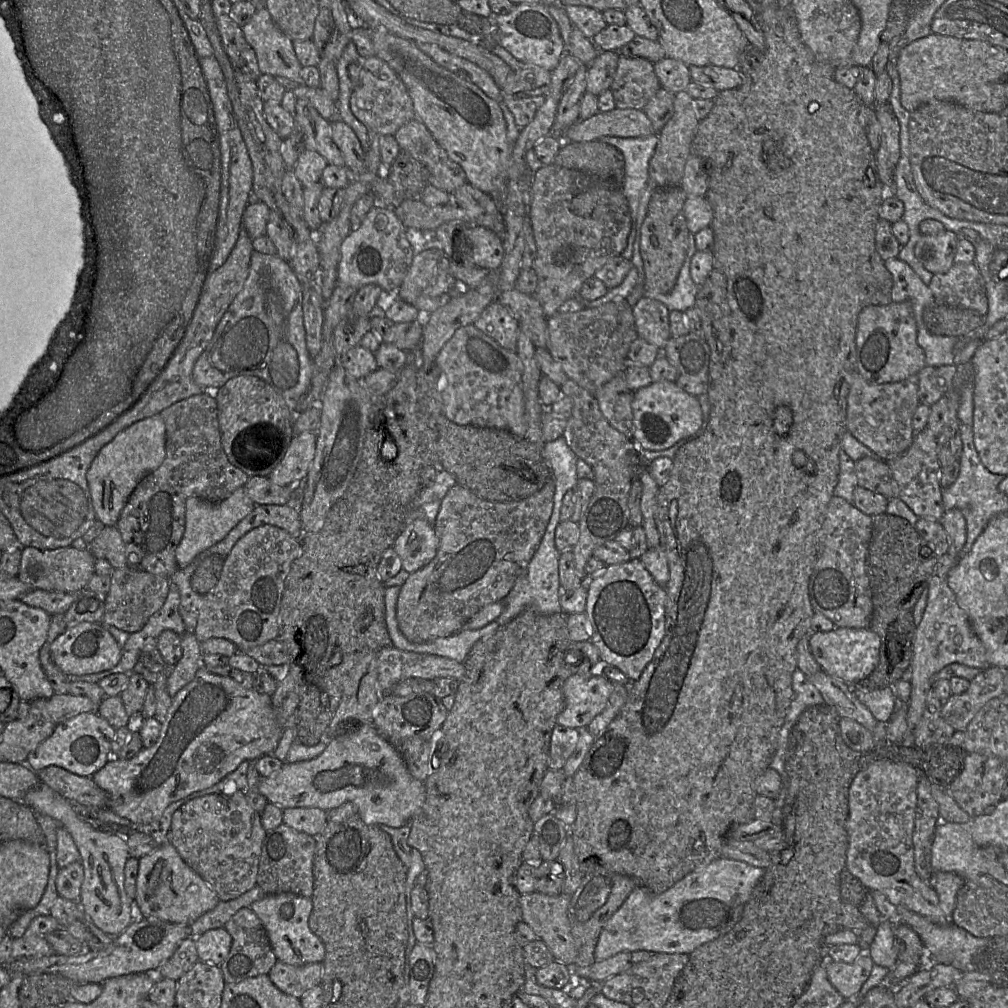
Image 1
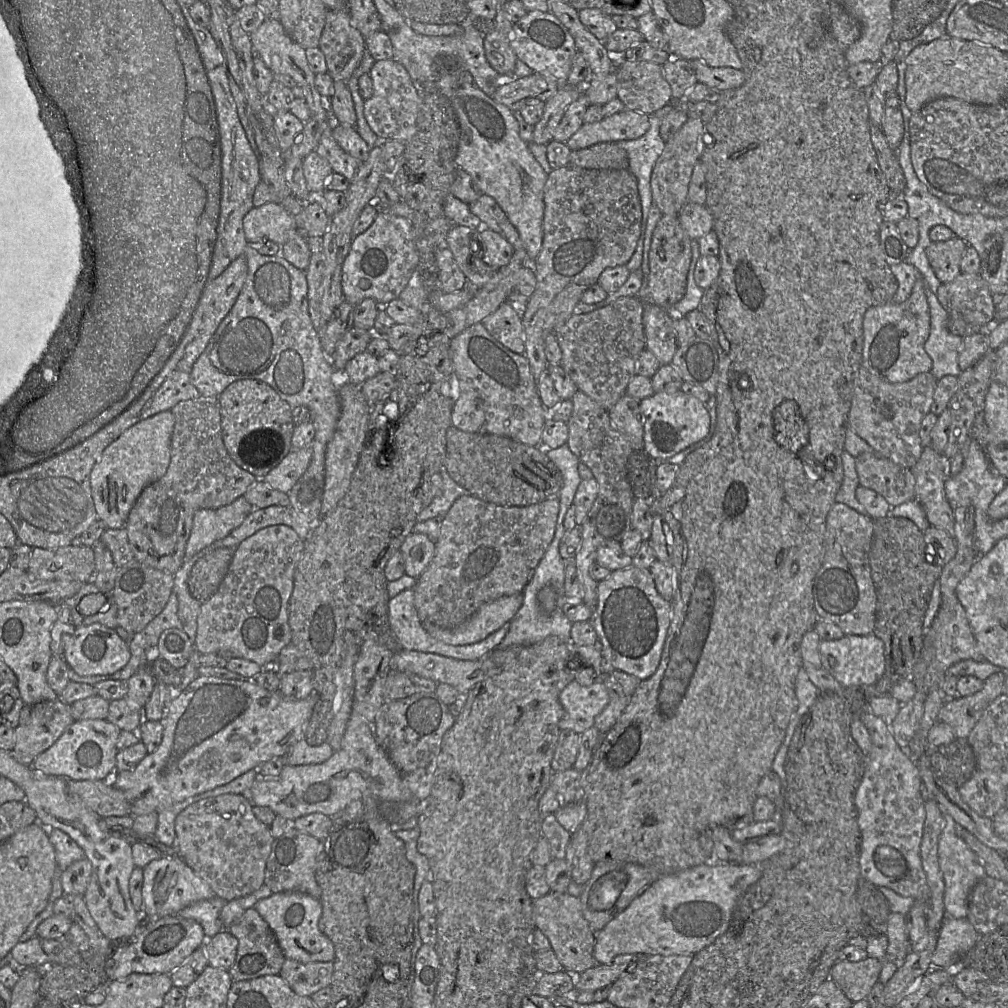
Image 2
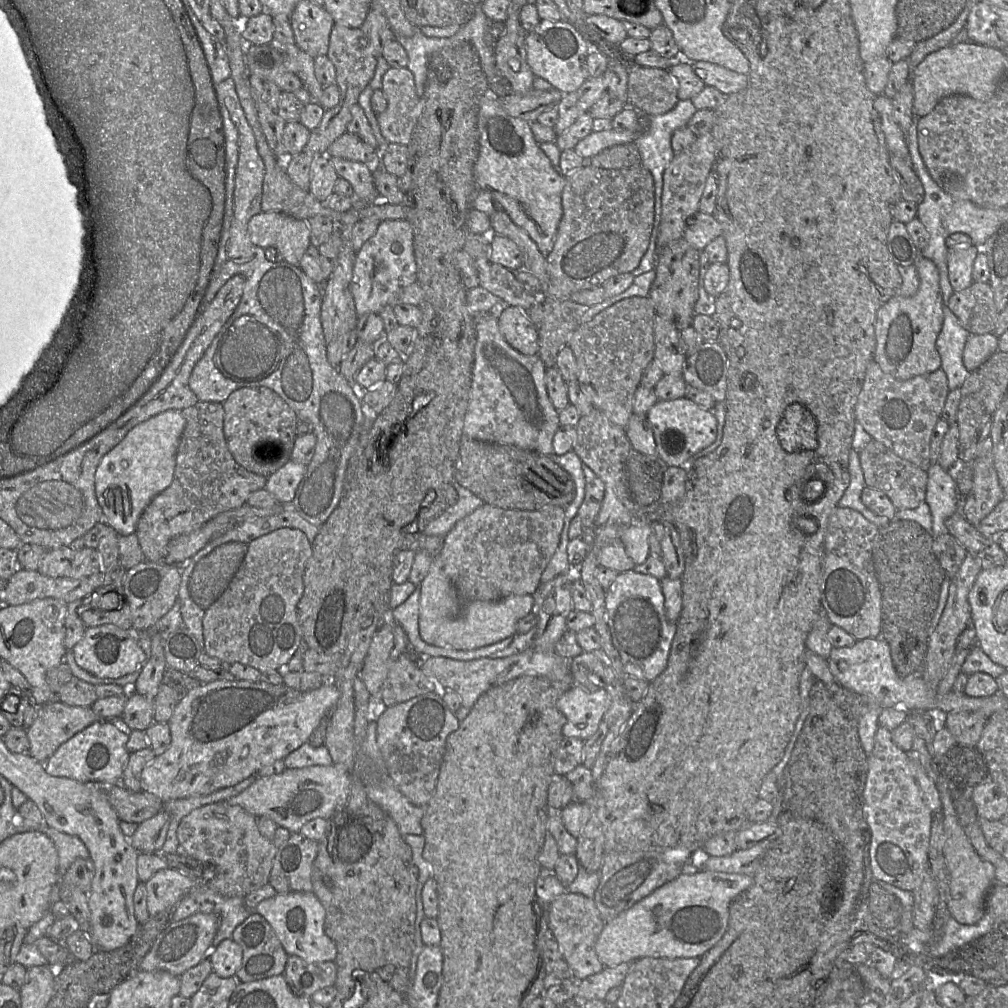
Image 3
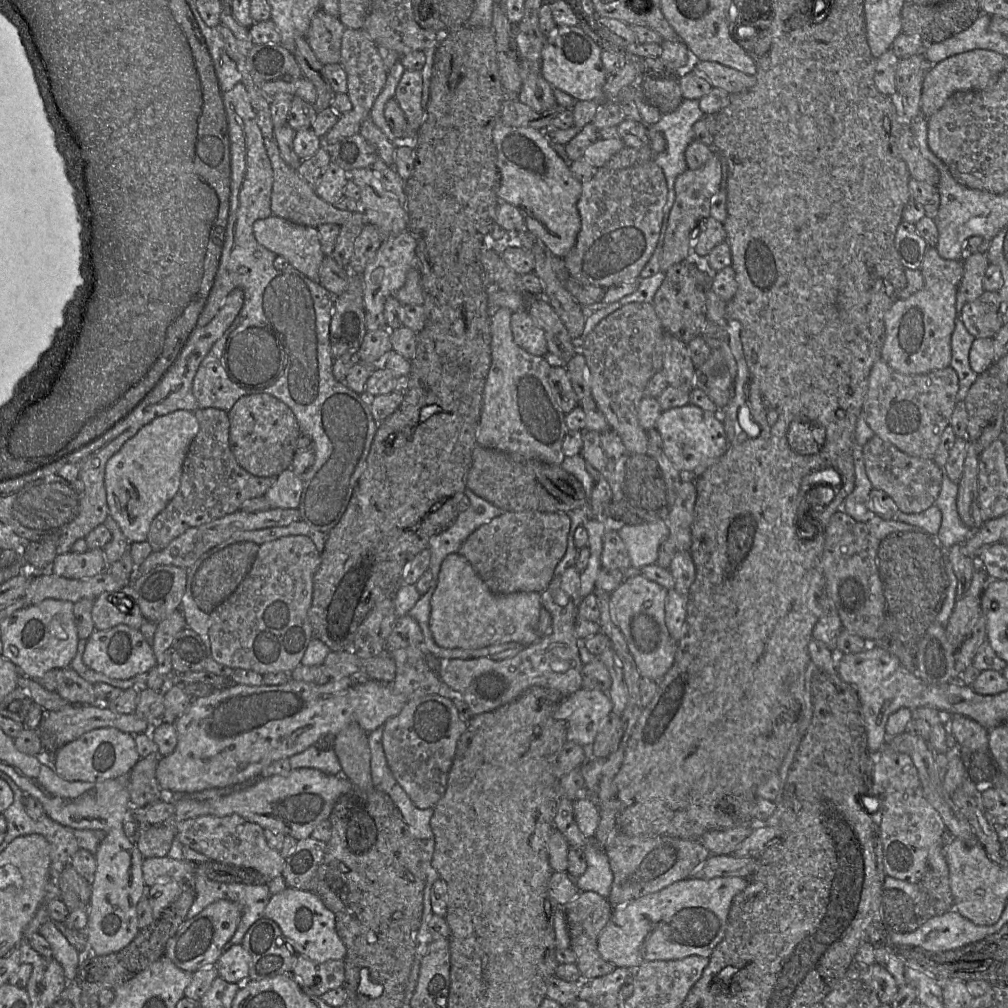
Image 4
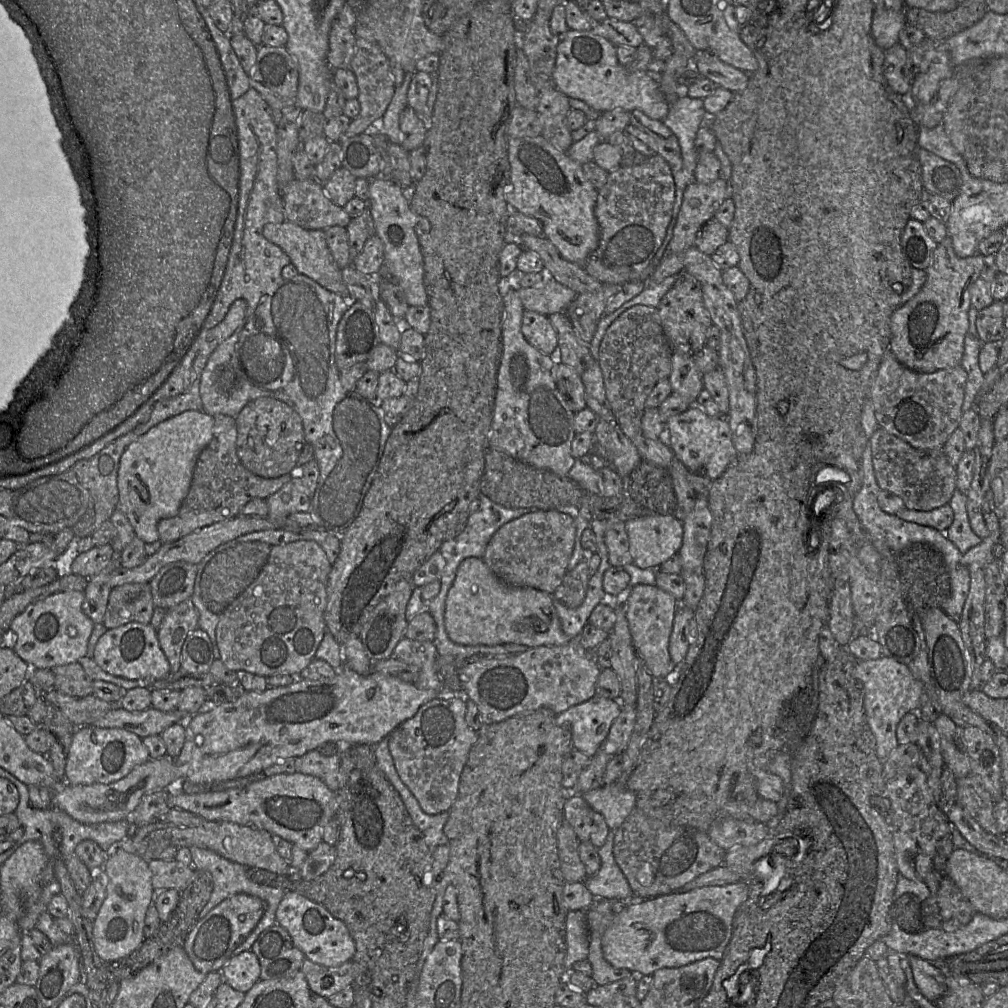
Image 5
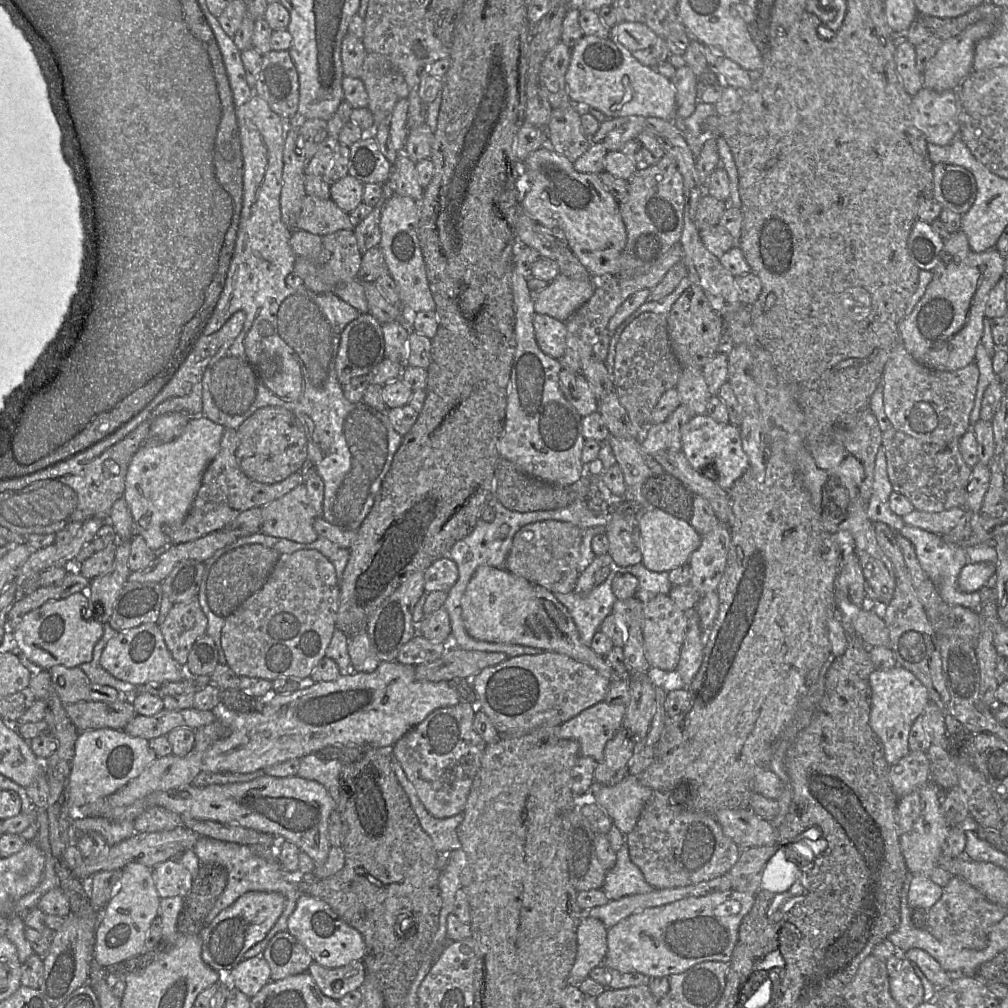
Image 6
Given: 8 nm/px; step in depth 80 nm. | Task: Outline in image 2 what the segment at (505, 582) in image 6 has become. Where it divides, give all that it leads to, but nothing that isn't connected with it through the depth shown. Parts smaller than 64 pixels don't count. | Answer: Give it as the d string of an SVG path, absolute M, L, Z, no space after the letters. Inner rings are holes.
M522 594L501 597L482 605L468 620L454 628L442 628L432 623L423 624L432 637L450 645L480 642L508 623L523 603Z

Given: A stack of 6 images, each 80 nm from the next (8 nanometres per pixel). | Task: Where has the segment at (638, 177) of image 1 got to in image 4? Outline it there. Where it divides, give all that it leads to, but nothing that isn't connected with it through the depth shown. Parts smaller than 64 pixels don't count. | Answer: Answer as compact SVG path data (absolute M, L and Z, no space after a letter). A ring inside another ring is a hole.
M683 99L676 110L662 115L661 119L652 125L654 130L662 133L666 141L665 150L659 154L653 153L652 158L662 169L668 187L661 231L666 231L669 213L675 201L675 180L688 169L685 150L694 141L693 125L704 116L699 108L699 100Z

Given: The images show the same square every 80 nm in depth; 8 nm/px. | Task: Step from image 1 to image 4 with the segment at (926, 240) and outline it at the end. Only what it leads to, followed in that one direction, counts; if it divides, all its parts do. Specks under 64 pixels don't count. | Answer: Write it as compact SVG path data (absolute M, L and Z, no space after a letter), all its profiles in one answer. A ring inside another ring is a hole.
M986 253L965 254L962 263L964 274L959 285L956 301L959 312L965 303L975 300L985 291L983 280L990 265Z

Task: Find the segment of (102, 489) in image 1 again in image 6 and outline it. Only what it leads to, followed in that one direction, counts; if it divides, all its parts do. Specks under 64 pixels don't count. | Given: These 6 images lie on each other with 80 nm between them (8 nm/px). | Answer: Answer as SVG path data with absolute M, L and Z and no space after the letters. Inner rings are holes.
M204 415L194 416L176 439L163 443L145 443L133 456L126 475L124 498L134 520L134 536L142 536L151 550L155 551L165 545L171 545L162 527L164 525L180 527L184 522L201 486L204 472L220 450L224 431L224 426Z

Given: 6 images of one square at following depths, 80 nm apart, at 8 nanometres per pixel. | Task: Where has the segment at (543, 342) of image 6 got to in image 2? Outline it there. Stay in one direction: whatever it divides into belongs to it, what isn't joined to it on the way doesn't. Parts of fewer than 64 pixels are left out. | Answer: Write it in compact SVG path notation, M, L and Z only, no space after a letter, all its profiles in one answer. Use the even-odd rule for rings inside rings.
M510 302L502 303L481 323L502 345L517 354L524 354L525 342L520 309Z

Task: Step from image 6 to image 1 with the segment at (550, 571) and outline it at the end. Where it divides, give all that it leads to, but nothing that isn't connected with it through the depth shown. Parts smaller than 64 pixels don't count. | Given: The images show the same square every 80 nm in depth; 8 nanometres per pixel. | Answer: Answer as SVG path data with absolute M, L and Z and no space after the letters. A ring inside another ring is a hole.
M551 471L545 485L539 491L519 501L496 502L484 500L458 483L451 487L444 498L441 500L439 511L433 523L434 530L438 537L438 548L436 555L424 567L413 573L410 573L405 583L400 587L397 598L396 616L399 629L404 634L404 636L413 643L423 643L435 638L449 636L462 629L463 625L474 615L476 615L482 608L491 603L503 600L509 594L517 579L525 572L530 560L541 543L549 523L549 519L552 515L554 505L554 491L555 483Z

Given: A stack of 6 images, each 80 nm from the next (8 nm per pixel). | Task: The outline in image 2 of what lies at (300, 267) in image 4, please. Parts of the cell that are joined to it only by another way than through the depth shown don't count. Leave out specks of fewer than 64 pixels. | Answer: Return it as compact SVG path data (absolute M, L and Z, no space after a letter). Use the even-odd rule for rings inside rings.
M276 203L254 206L244 216L243 228L250 244L273 241L282 246L300 234L296 219Z

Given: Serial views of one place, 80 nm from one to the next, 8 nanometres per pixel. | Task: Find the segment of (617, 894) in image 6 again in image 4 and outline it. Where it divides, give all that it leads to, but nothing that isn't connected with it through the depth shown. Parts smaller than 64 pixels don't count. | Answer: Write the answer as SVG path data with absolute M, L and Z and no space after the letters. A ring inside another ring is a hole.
M589 841L583 848L587 868L575 880L580 892L595 892L603 898L609 896L613 882L613 873L604 849L593 841Z

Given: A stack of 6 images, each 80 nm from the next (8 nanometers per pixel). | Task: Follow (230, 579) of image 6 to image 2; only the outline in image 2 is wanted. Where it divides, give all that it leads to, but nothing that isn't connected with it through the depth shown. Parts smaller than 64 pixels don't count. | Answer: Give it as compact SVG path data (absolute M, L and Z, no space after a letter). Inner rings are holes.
M237 547L204 548L211 551L198 560L188 576L191 596L201 605L211 599L224 580Z

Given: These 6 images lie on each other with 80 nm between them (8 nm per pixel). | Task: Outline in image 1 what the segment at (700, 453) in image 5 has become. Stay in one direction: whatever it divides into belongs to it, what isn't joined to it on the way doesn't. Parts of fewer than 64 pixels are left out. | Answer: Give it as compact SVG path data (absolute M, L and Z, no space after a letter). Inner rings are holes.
M659 381L633 392L633 441L650 451L666 450L704 429L703 412L698 398L681 389L676 382Z

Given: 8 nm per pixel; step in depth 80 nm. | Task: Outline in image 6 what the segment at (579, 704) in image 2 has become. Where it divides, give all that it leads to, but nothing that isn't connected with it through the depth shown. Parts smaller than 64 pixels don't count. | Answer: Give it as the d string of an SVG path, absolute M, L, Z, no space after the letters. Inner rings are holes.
M599 702L577 716L553 727L557 737L576 741L580 755L593 758L598 763L604 759L607 742L623 727L626 707Z

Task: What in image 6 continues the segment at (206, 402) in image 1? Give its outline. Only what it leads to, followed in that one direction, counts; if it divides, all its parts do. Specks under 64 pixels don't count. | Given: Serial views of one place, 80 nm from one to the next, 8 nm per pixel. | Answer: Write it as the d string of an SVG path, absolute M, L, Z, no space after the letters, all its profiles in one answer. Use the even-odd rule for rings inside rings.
M225 429L217 456L206 468L201 486L194 502L180 527L164 525L163 533L171 544L190 542L207 534L224 529L242 512L264 505L284 496L300 484L304 484L304 472L295 472L286 479L265 484L248 478L238 463L236 450L238 448L237 429Z

